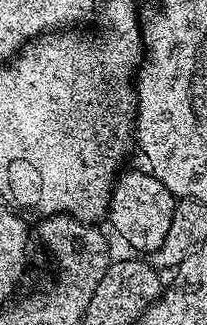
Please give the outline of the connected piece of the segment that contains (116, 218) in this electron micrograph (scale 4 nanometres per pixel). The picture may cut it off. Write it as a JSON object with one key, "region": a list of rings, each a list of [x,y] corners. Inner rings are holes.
{"region":[[[134,169],[131,173],[123,172],[115,180],[114,193],[110,197],[108,222],[135,249],[135,254],[149,255],[155,253],[168,235],[168,226],[172,224],[172,215],[176,198],[173,193],[156,179],[149,171]]]}

